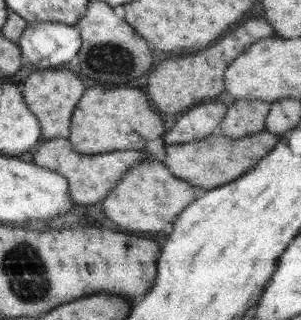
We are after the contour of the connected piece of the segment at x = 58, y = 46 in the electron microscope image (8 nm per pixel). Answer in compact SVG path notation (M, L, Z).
M39 22L28 23L17 44L24 62L39 67L39 70L55 69L77 55L82 39L76 26Z

